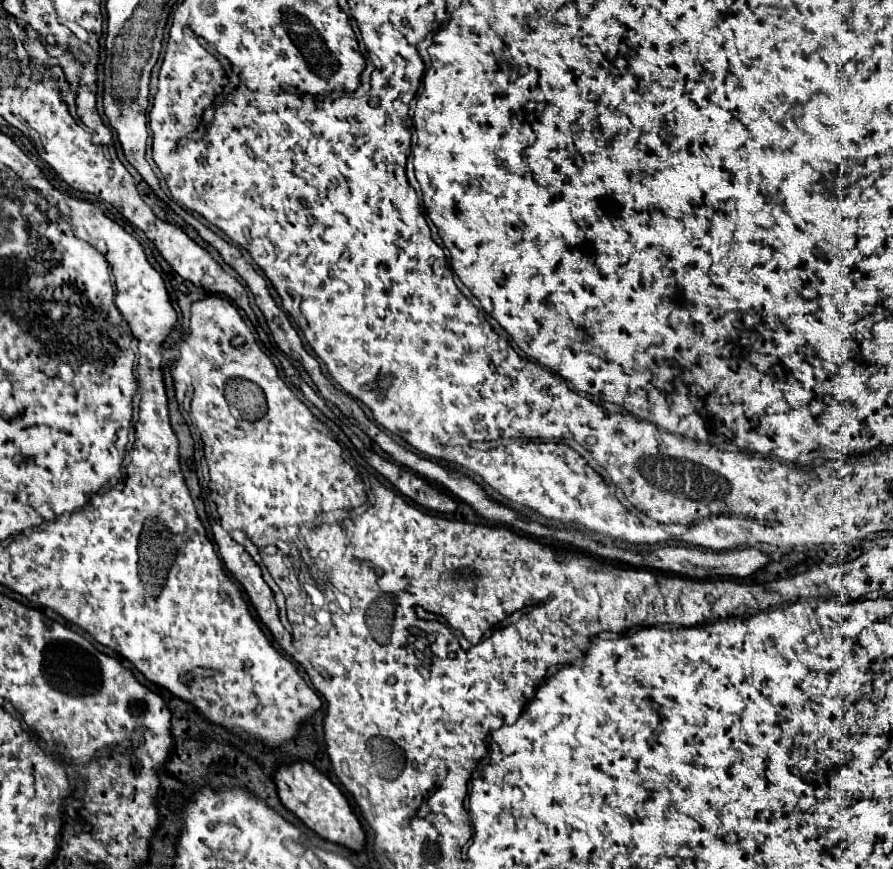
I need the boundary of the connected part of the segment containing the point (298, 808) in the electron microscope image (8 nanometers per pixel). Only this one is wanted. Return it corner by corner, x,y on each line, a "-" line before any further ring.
296,762
294,766
280,766
274,772
274,780
278,786
278,796
282,804
296,816
300,818
312,832
316,832
320,838
346,846
354,852
360,852
364,848
364,830
354,816
346,796
324,776
318,772
312,764
308,762

